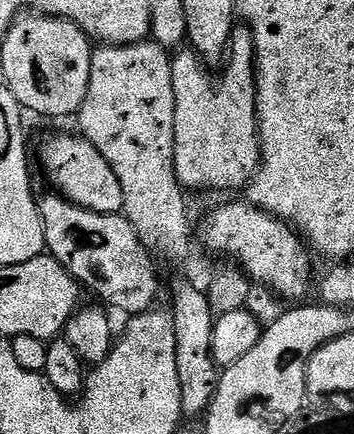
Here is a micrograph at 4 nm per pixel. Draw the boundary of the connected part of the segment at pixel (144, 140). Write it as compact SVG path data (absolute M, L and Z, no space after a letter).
M152 39L140 41L138 45L101 45L94 48L91 59L91 83L87 87L87 99L83 99L83 107L79 114L81 120L80 136L86 137L97 150L111 163L111 171L115 171L115 179L119 179L119 187L123 187L123 215L135 227L135 235L150 251L158 249L161 253L173 253L181 249L189 241L189 205L185 202L186 190L181 188L175 175L175 91L173 90L173 62L170 54Z

